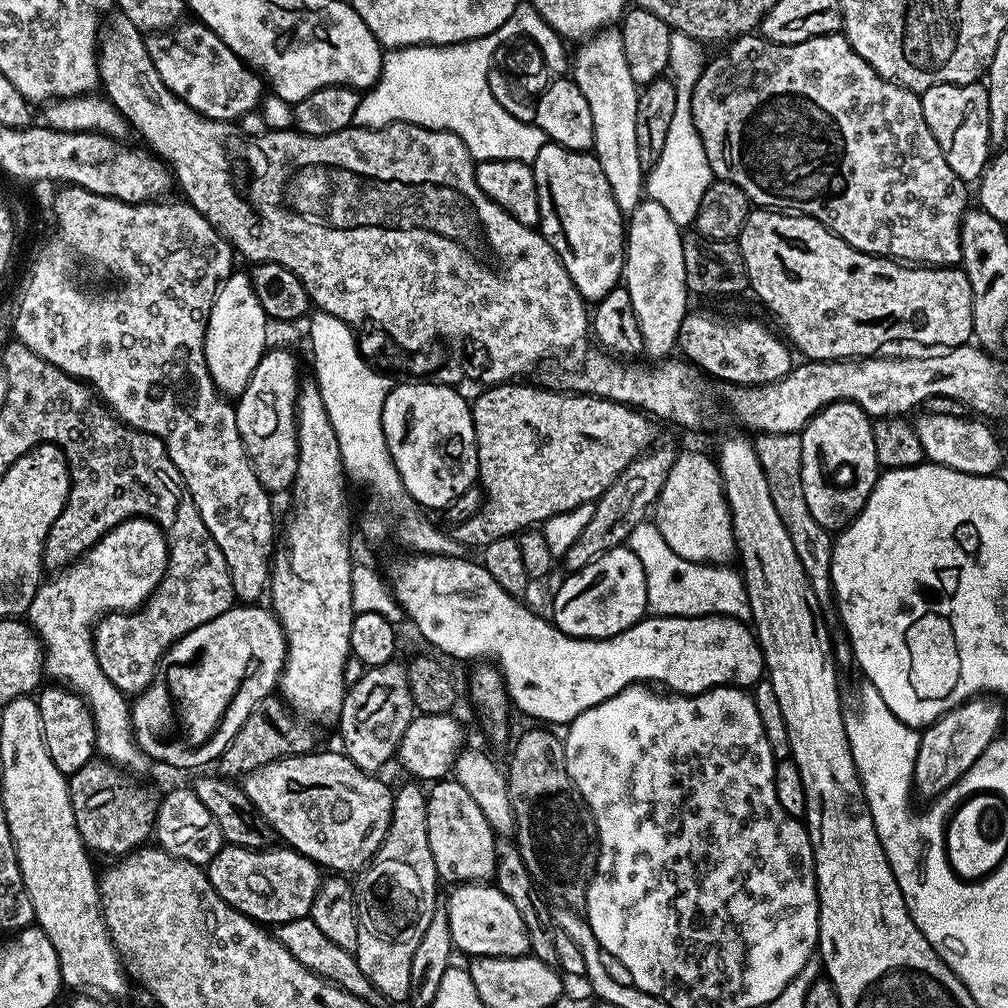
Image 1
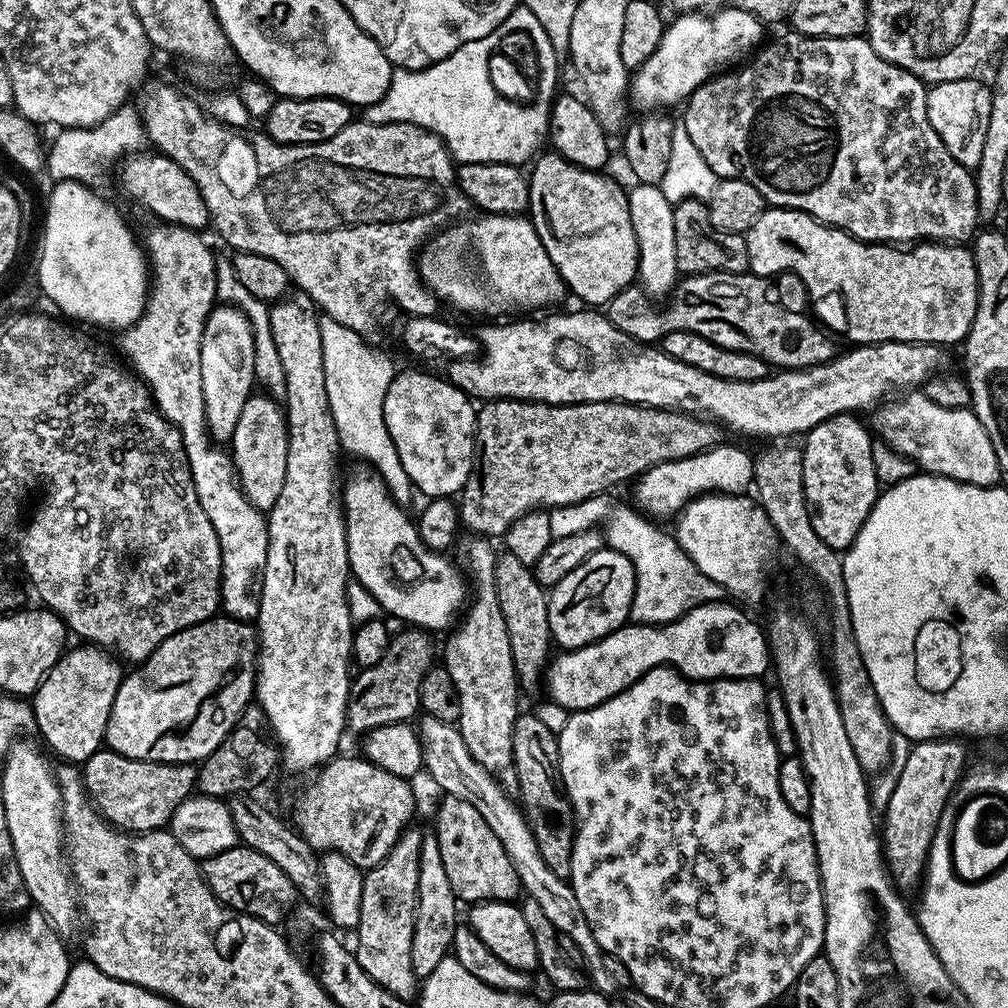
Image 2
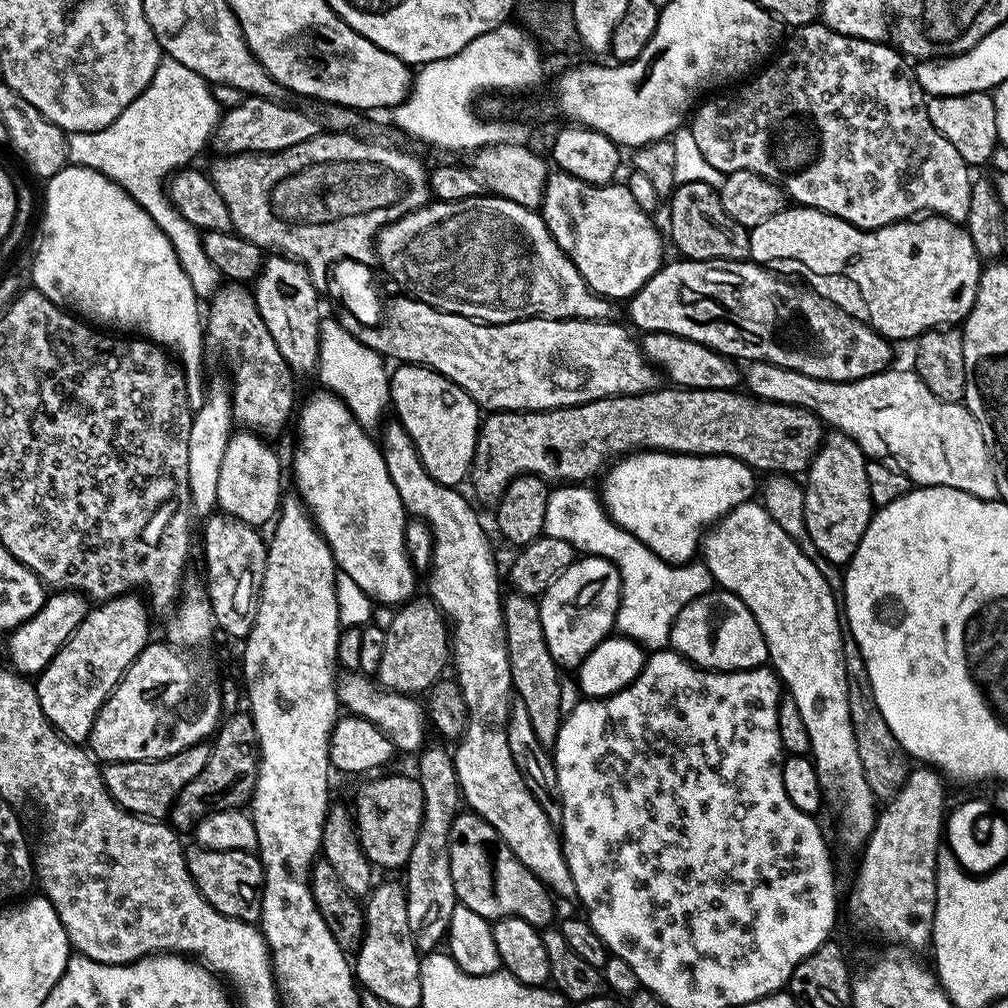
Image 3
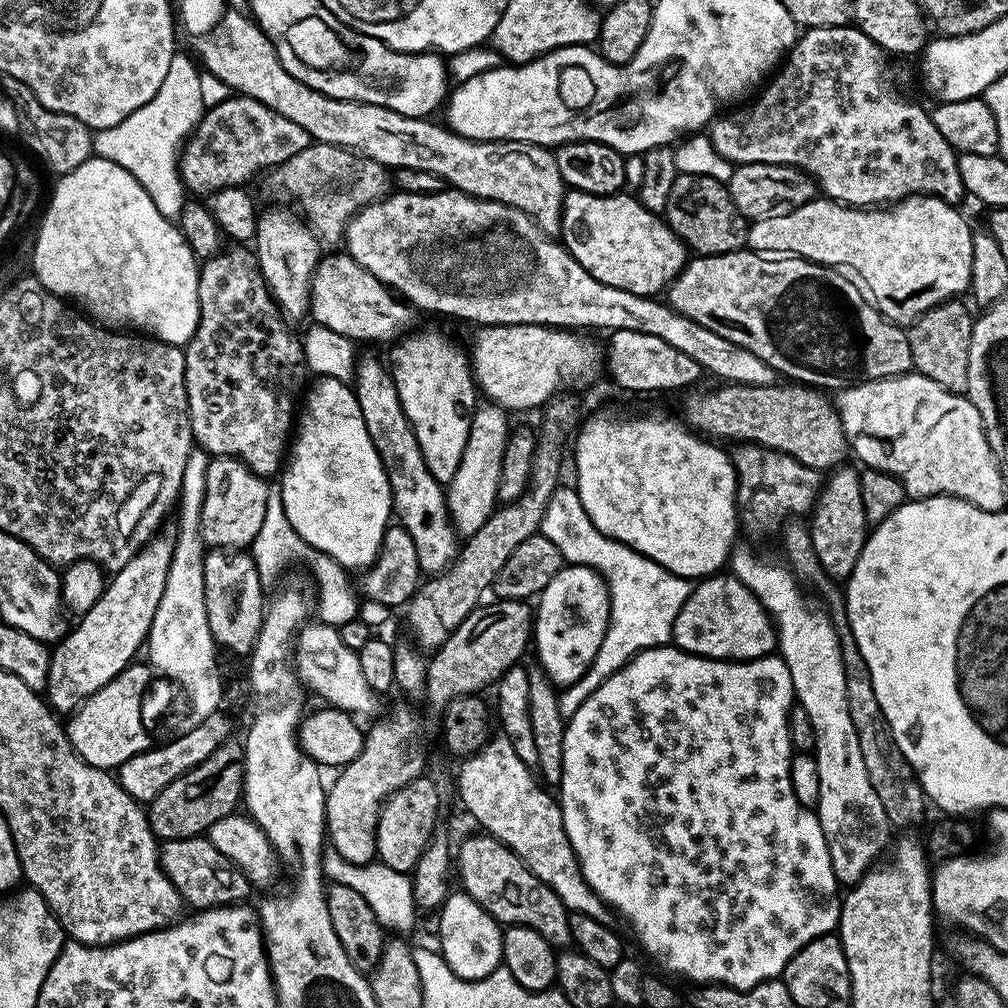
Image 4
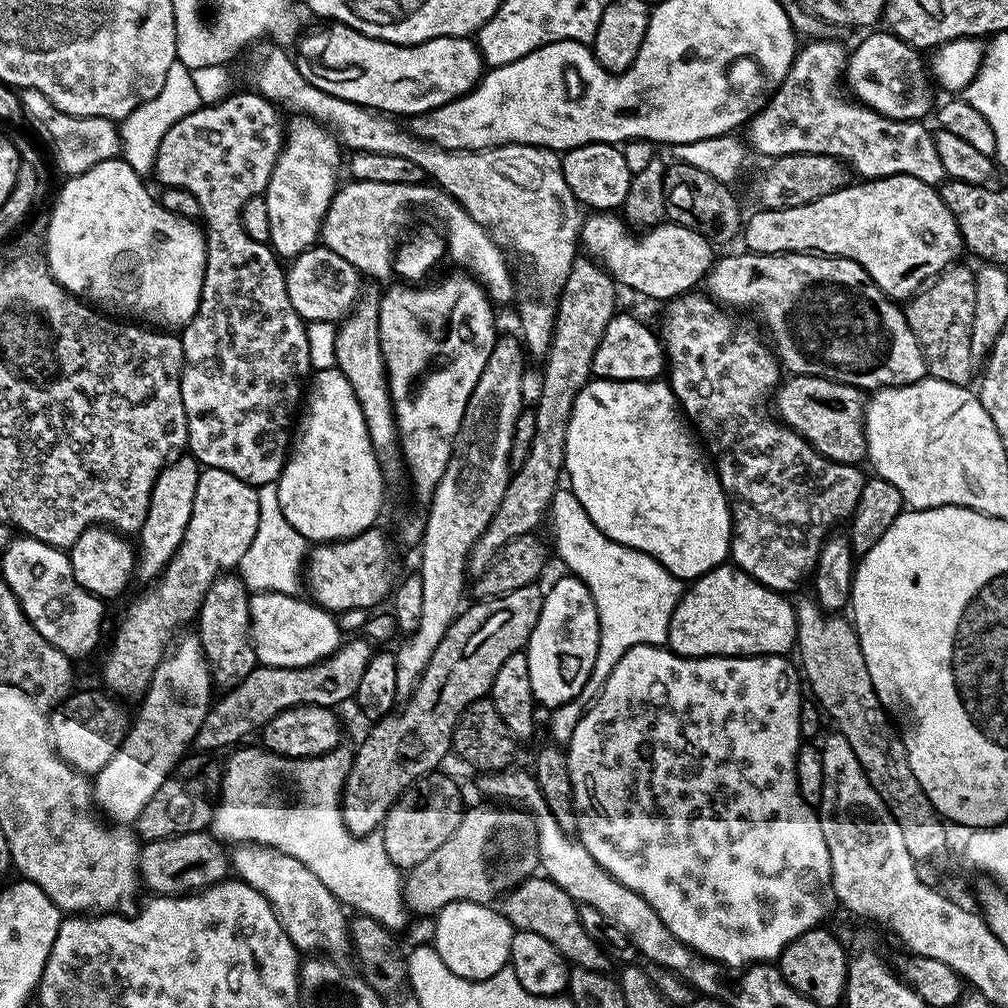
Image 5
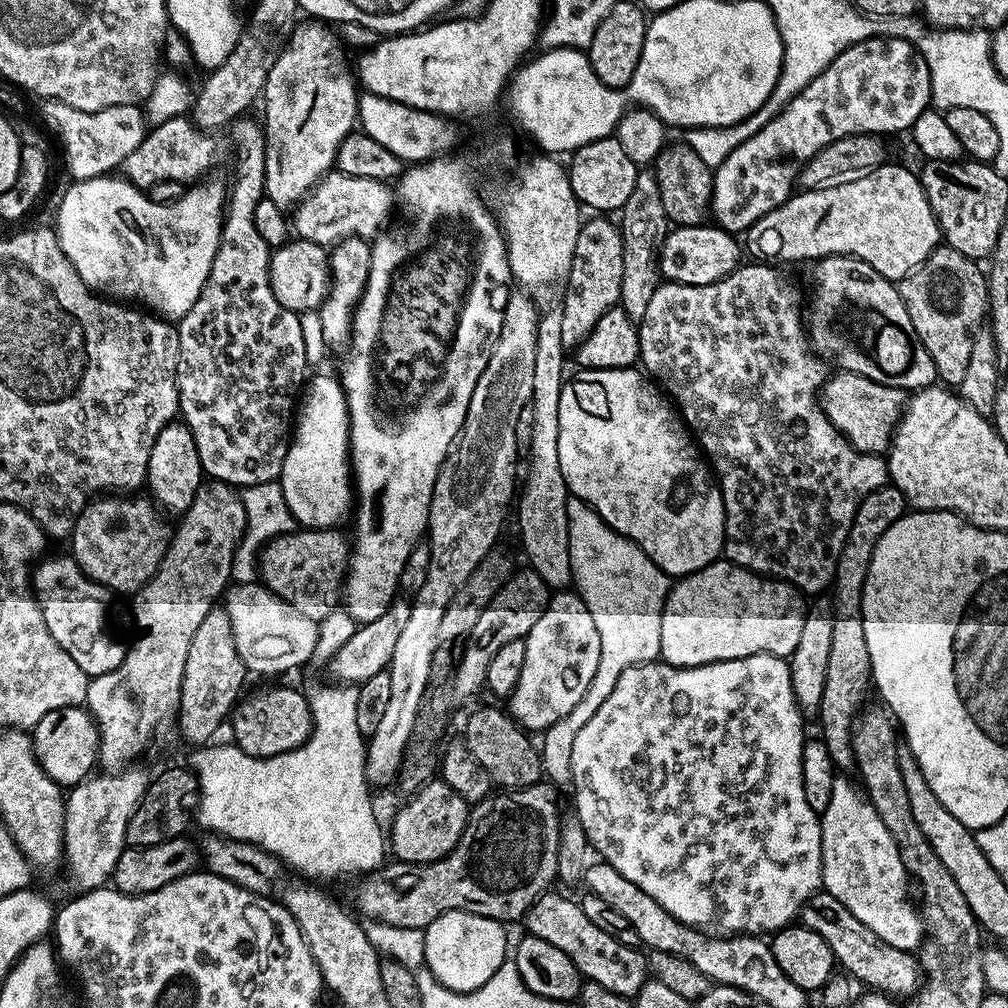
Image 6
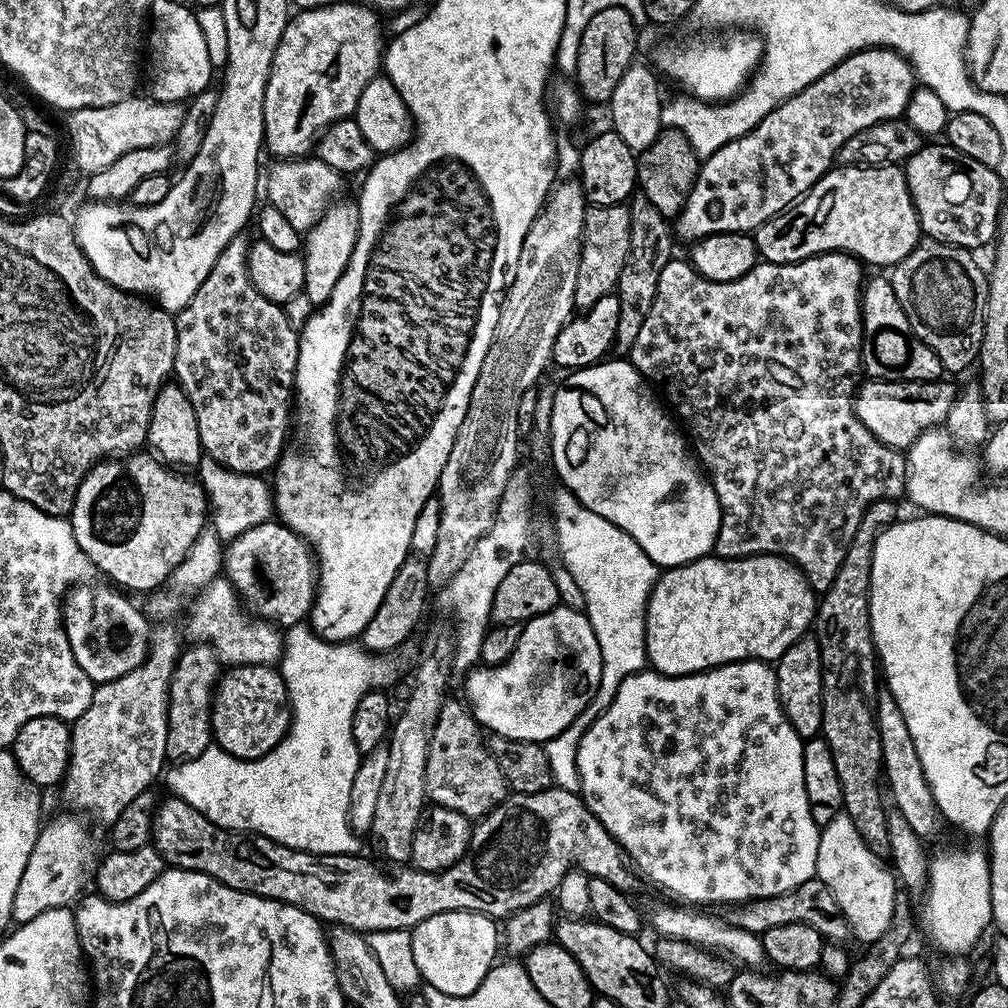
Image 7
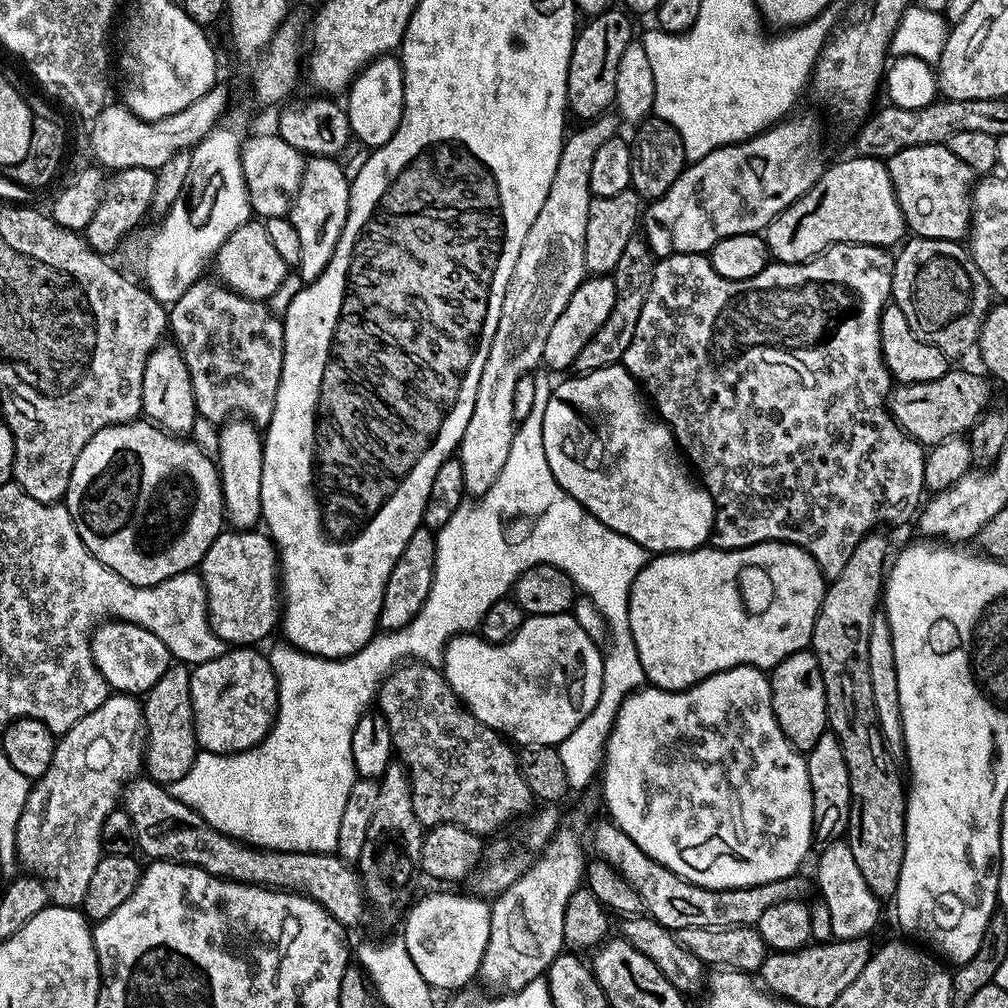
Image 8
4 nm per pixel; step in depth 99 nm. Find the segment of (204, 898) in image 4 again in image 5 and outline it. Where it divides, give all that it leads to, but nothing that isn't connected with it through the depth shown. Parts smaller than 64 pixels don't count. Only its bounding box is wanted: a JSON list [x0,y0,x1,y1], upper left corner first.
[138,831,230,896]

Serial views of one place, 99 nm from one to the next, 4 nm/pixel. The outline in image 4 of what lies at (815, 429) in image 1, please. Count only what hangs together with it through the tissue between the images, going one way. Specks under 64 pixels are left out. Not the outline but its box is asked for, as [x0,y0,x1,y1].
[810,467,870,582]

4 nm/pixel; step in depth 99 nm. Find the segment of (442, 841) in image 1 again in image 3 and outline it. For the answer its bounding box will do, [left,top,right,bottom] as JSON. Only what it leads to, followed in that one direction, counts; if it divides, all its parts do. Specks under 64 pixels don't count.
[450,810,553,929]

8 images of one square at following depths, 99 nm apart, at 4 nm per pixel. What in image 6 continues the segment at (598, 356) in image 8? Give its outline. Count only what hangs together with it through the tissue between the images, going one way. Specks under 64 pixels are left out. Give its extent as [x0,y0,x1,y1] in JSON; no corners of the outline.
[618,171,670,322]

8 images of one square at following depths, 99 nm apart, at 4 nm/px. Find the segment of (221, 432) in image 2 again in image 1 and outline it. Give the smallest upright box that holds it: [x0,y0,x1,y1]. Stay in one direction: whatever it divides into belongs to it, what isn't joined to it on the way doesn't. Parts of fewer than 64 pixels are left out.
[204,271,270,398]

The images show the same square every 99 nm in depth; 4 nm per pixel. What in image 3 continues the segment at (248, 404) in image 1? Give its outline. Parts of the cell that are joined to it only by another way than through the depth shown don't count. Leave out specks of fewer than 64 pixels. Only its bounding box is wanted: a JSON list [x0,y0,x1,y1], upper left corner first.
[216,430,282,526]

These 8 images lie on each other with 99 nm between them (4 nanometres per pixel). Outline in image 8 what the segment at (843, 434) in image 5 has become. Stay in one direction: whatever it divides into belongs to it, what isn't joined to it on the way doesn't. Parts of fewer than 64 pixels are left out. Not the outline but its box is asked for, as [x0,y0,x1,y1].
[890,370,992,446]

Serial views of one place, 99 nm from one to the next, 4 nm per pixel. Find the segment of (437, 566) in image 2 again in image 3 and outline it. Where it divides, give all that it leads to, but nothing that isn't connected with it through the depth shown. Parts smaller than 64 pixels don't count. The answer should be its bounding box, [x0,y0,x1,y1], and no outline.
[292,390,416,606]

